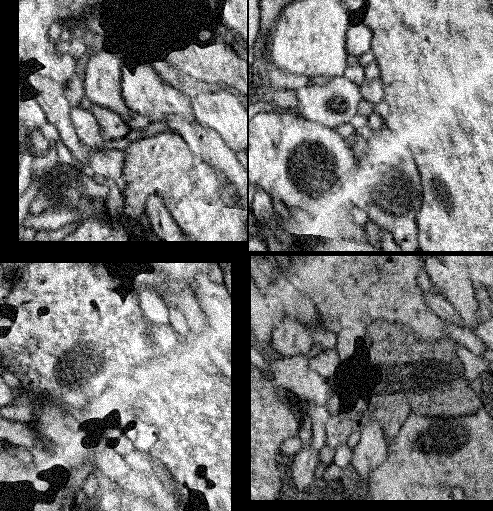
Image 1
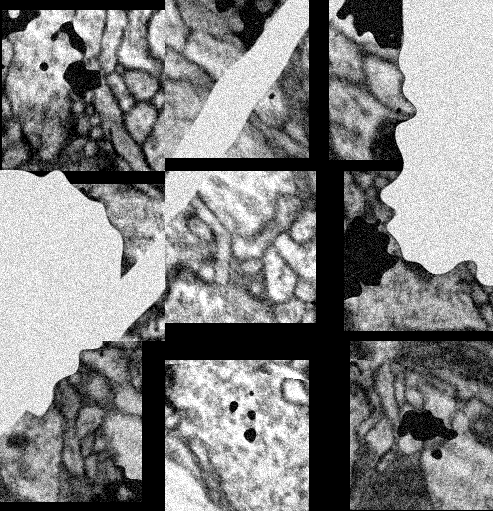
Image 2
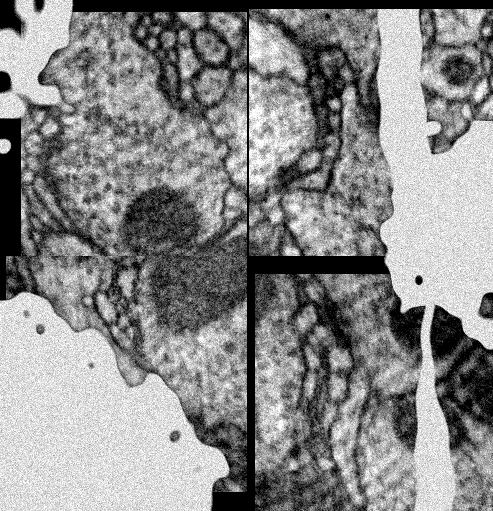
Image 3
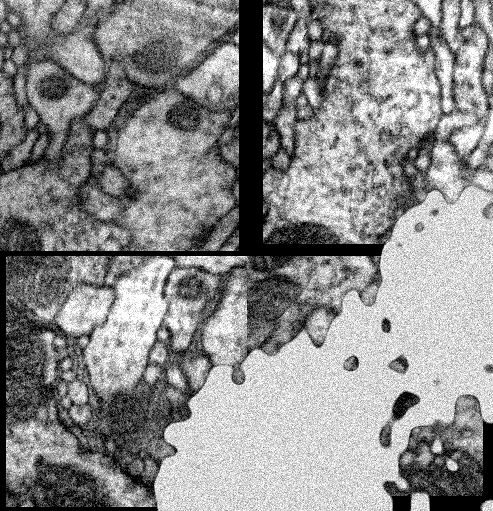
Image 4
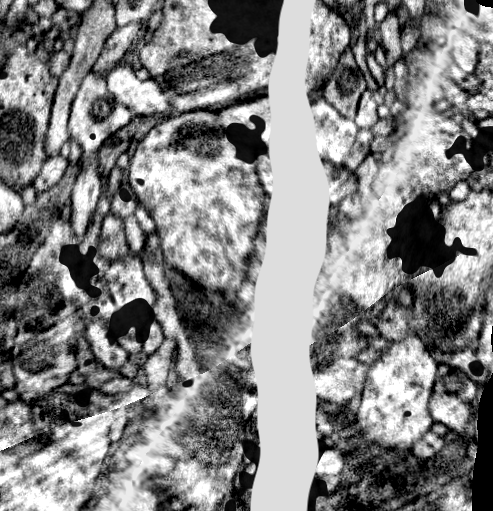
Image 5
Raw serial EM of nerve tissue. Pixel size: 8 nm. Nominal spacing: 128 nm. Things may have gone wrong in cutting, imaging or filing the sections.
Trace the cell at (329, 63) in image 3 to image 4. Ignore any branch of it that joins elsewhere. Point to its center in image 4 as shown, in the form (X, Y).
(119, 88)

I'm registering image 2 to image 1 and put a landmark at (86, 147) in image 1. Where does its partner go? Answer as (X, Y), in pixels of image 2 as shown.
(111, 104)

